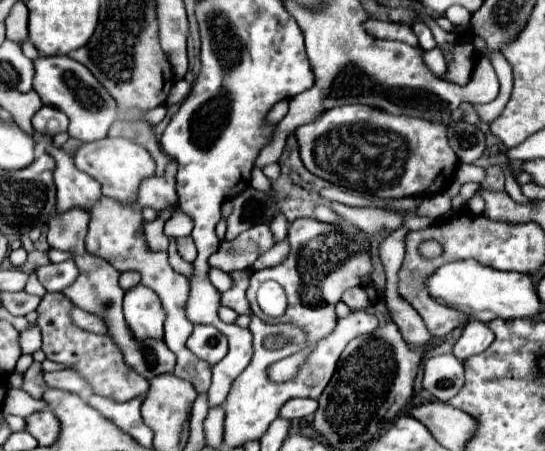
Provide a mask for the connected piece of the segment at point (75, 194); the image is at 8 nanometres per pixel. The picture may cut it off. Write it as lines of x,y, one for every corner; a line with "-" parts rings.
40,136
36,140
46,142
46,152
54,156
56,170
54,170
54,182
58,188
58,204
56,212
68,212
70,208
82,208
86,212
92,210
94,202
102,198
100,182
96,182
92,176
76,170
72,156
68,156
64,150
52,146
52,138

